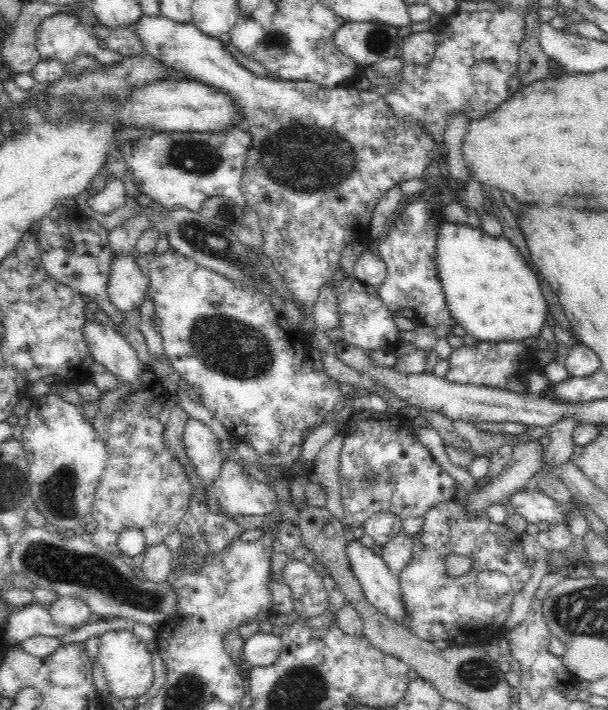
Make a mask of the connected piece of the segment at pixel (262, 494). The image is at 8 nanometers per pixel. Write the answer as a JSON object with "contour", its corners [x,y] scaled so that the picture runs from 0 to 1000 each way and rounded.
{"contour":[[[372,646],[363,654],[362,668],[345,686],[345,699],[354,700],[367,724],[385,727],[424,727],[456,715],[454,694],[439,682],[424,679],[388,649]]]}

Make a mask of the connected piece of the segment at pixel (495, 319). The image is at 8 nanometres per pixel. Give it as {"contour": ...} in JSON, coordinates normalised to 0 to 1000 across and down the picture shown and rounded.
{"contour":[[[730,313],[719,331],[717,373],[740,444],[789,482],[890,476],[895,456],[906,454],[883,386],[836,335],[813,335],[789,320]]]}

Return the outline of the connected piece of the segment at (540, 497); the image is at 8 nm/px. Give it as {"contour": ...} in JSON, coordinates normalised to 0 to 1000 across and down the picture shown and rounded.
{"contour":[[[868,686],[836,700],[839,711],[872,738],[900,735],[903,739],[933,738],[938,725],[924,718],[924,711],[882,689]]]}

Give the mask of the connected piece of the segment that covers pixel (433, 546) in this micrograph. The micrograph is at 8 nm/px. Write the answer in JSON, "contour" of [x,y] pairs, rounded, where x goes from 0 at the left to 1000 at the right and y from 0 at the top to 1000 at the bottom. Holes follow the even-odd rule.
{"contour":[[[743,701],[722,707],[706,715],[697,725],[694,746],[679,756],[679,776],[674,792],[653,808],[666,872],[663,879],[678,893],[689,896],[694,901],[734,901],[738,910],[796,910],[811,900],[827,893],[829,875],[839,866],[839,854],[845,839],[855,837],[859,827],[870,818],[875,808],[878,789],[862,780],[859,759],[852,751],[845,751],[831,737],[813,737],[793,720],[789,727],[783,728],[780,720],[766,720],[760,707]],[[737,780],[753,780],[771,783],[776,797],[768,807],[760,811],[737,811],[730,797],[730,786]],[[791,803],[822,804],[840,814],[845,820],[845,831],[821,839],[821,844],[806,846],[806,844],[789,844],[783,828],[783,817]]]}

